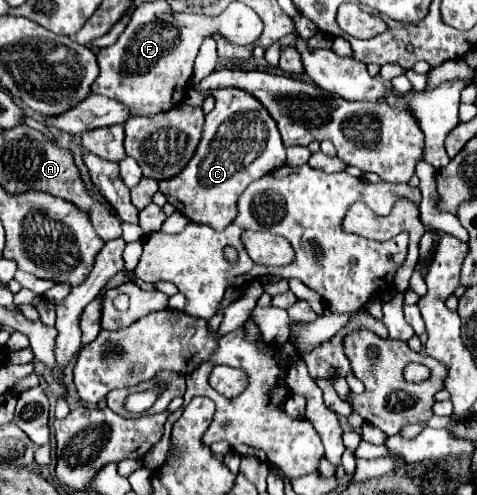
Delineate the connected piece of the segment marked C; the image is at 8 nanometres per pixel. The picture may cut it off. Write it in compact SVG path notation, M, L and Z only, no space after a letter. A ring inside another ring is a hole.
M225 88L213 92L213 96L215 108L205 116L203 136L193 158L177 176L159 182L159 190L189 220L223 230L237 218L237 200L243 190L285 164L285 146L277 124L251 94Z

